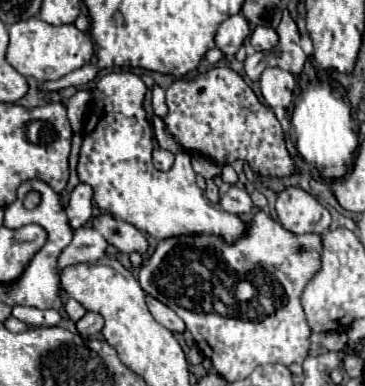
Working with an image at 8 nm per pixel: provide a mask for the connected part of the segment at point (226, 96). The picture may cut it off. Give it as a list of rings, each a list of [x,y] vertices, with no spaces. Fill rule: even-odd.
[[[213,67],[195,77],[173,81],[165,103],[169,107],[163,117],[165,129],[185,153],[207,157],[221,167],[241,159],[263,177],[291,177],[297,173],[295,157],[287,151],[279,119],[233,69]]]

